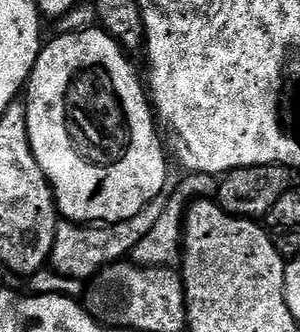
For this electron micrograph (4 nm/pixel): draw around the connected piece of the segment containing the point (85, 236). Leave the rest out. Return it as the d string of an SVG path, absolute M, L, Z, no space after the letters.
M159 196L148 203L134 218L111 226L81 226L71 221L61 221L56 227L55 242L49 260L51 269L60 276L70 277L72 280L89 281L101 268L131 255L134 246L154 228L166 208L167 199Z

